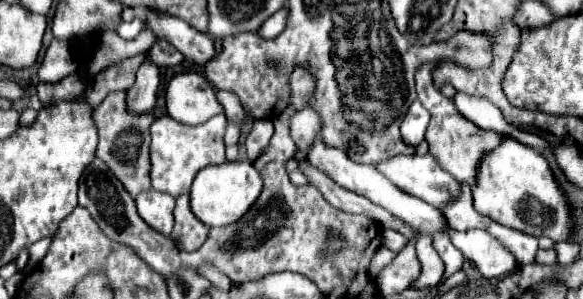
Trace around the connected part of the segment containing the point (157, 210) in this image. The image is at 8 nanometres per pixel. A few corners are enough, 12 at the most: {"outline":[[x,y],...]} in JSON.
{"outline":[[157,190],[135,198],[139,216],[169,236],[175,198]]}

